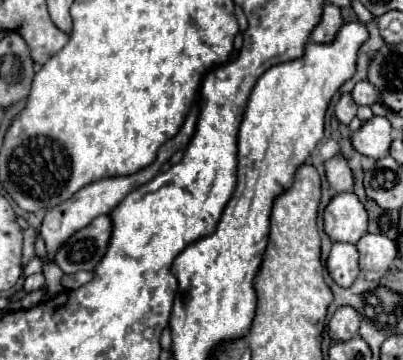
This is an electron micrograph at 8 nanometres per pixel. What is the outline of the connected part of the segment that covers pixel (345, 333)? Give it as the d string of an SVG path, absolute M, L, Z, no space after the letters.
M342 306L340 310L334 312L334 316L328 322L328 332L338 342L354 338L358 334L358 328L360 328L360 316L356 314L356 310L352 310L352 306Z

